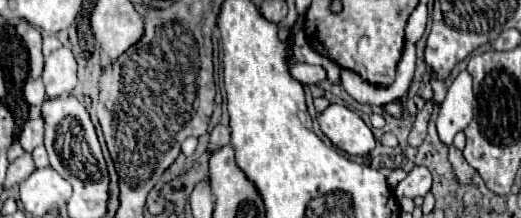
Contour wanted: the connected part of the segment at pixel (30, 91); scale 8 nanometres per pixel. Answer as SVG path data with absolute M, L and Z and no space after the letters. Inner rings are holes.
M41 77L37 79L29 79L23 87L23 95L27 99L29 105L41 105L45 101L45 87L43 87L43 81Z

